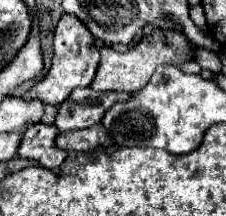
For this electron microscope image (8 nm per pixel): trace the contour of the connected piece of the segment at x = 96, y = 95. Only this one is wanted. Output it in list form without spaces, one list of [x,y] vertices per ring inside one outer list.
[[[75,88],[65,104],[59,106],[55,126],[63,132],[75,128],[89,128],[93,124],[99,124],[113,104],[125,102],[131,96],[133,94],[129,92],[97,92],[93,88]]]

